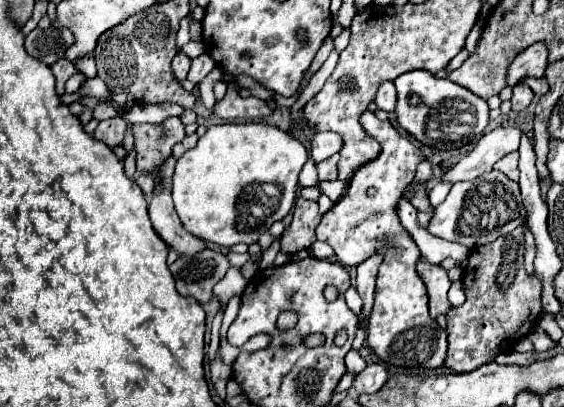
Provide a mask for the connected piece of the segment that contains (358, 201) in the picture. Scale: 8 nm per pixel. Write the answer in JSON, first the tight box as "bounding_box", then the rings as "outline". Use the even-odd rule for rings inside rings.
{"bounding_box":[316,111,446,367],"outline":[[[366,111],[362,115],[362,123],[366,131],[370,131],[370,135],[378,139],[382,151],[376,159],[360,165],[354,171],[354,177],[350,177],[348,183],[352,188],[347,188],[346,193],[334,203],[334,207],[322,215],[322,221],[316,227],[316,239],[328,243],[334,249],[338,263],[344,267],[358,267],[372,253],[384,253],[384,261],[376,277],[376,303],[368,329],[368,345],[372,347],[372,351],[382,361],[396,367],[442,367],[446,357],[446,331],[428,315],[428,295],[424,283],[420,281],[420,275],[416,273],[420,249],[410,233],[402,227],[396,213],[402,191],[408,187],[408,183],[412,183],[418,163],[426,157],[410,139],[400,135],[390,121],[380,121],[372,111]],[[370,185],[378,189],[376,197],[366,197],[366,190]],[[362,219],[364,225],[358,225]]]}

